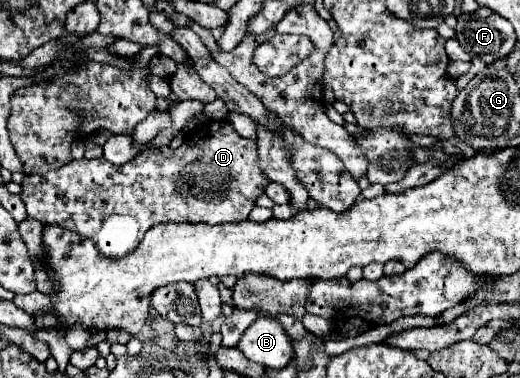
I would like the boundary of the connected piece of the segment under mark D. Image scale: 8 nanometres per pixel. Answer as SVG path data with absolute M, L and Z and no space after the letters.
M227 119L205 123L193 131L181 147L151 147L135 155L129 163L115 167L105 157L71 161L45 175L25 175L21 183L21 199L27 215L41 223L57 223L95 241L97 249L107 257L123 257L137 249L143 235L157 223L189 221L189 223L239 223L249 217L255 199L265 193L267 177L259 169L255 139L241 137Z

